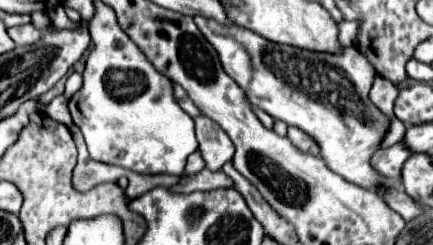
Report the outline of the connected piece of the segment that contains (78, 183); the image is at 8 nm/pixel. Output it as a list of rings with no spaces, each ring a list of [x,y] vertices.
[[[72,125],[70,131],[72,131],[72,137],[74,137],[78,152],[76,167],[72,171],[72,175],[74,175],[72,177],[72,187],[76,191],[84,193],[84,191],[90,191],[96,185],[102,185],[102,183],[116,183],[124,175],[122,167],[92,161],[86,143],[82,139],[80,129],[76,125]]]

